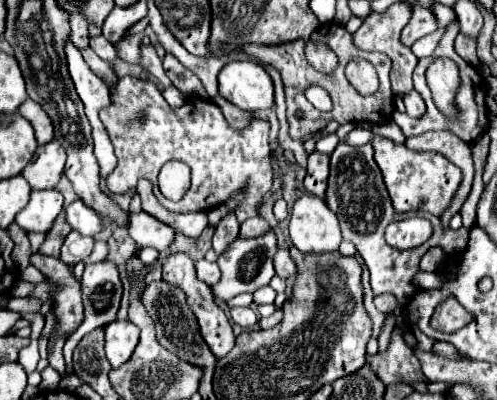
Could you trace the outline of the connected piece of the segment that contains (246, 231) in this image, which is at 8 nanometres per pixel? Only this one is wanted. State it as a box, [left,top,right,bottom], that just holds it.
[240,217,270,239]

